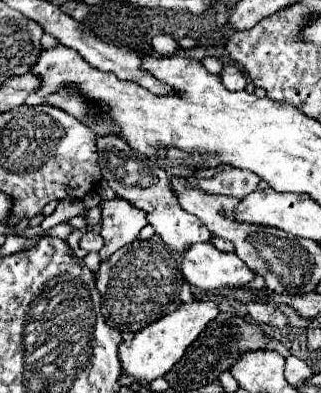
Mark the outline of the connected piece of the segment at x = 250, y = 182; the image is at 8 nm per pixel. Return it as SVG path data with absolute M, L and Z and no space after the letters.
M229 169L229 171L221 171L217 175L213 175L211 179L195 179L189 177L187 179L191 185L201 187L207 193L215 193L215 195L231 195L231 197L245 197L249 193L253 193L259 185L259 175L251 173L251 171L243 171L243 169Z

